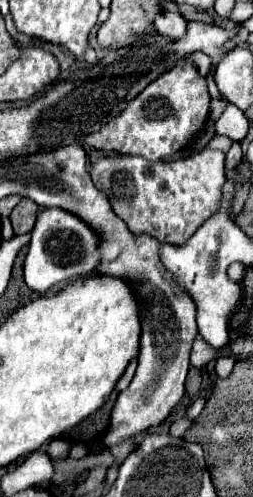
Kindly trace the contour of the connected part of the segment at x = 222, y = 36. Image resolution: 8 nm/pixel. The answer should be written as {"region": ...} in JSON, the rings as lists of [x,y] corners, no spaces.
{"region":[[[187,21],[187,33],[183,39],[175,43],[173,47],[175,53],[171,57],[179,59],[193,51],[203,51],[213,59],[213,65],[217,65],[221,59],[223,43],[232,38],[234,38],[234,31],[225,31],[203,21]]]}

